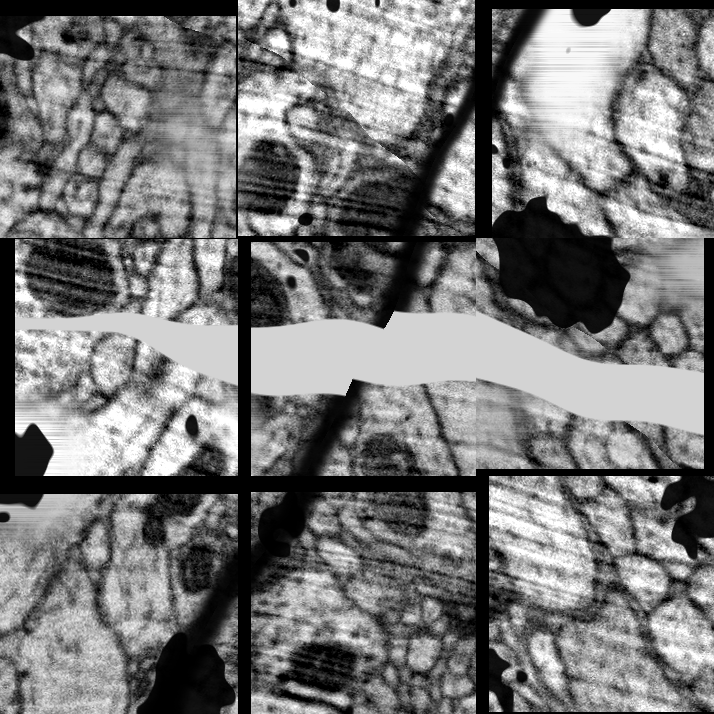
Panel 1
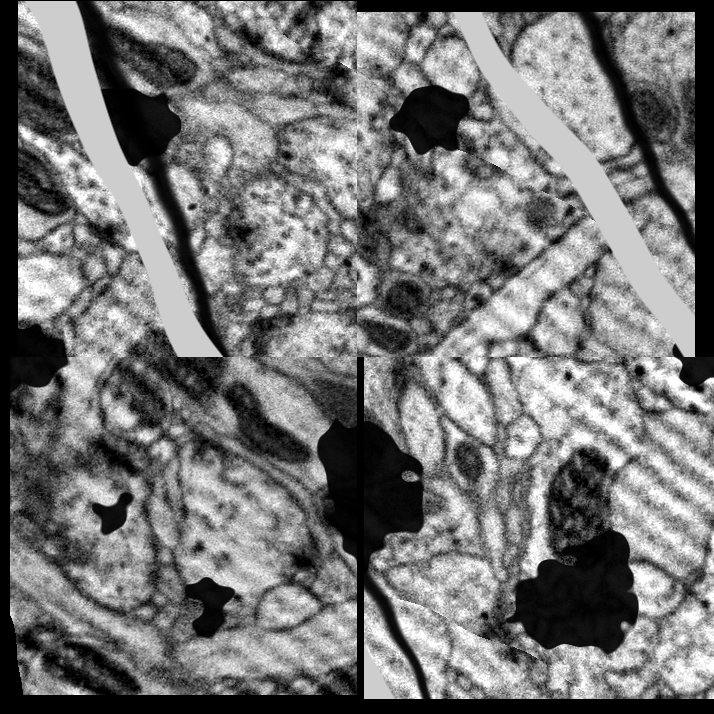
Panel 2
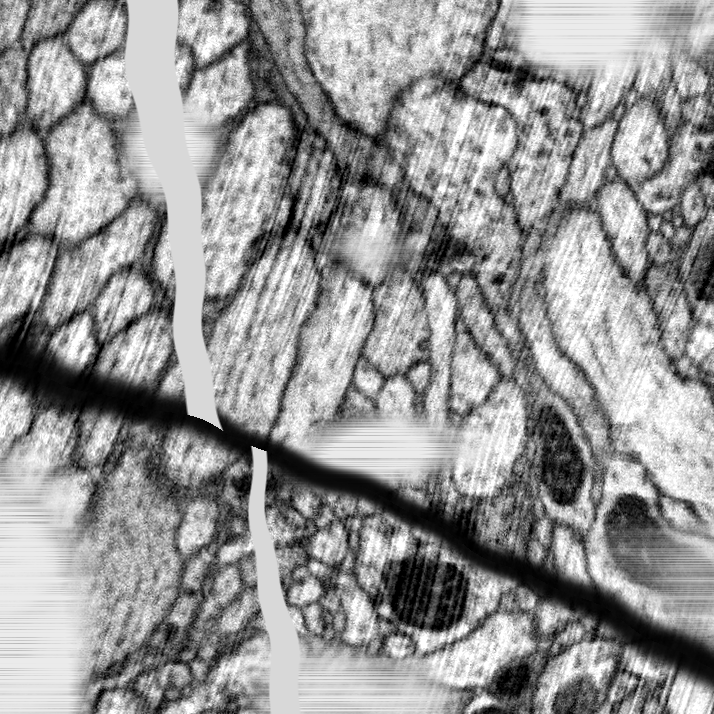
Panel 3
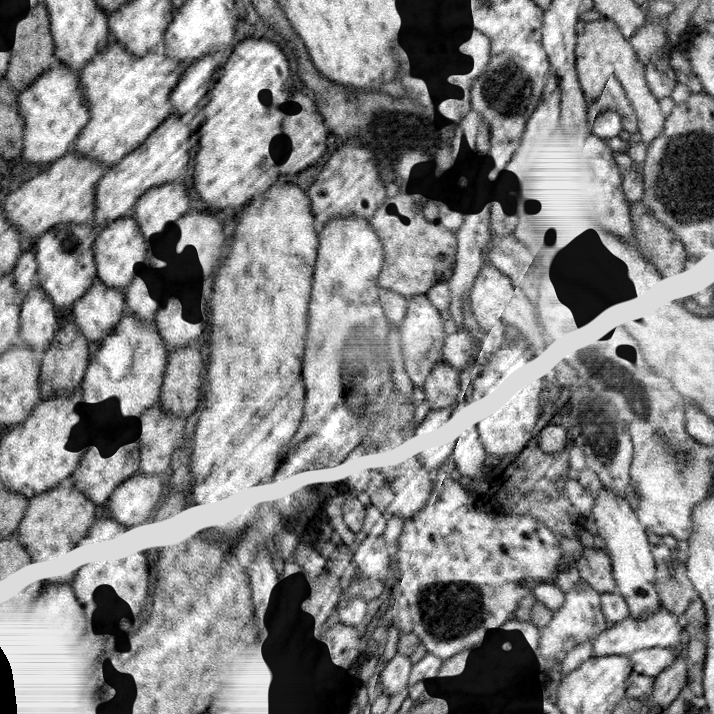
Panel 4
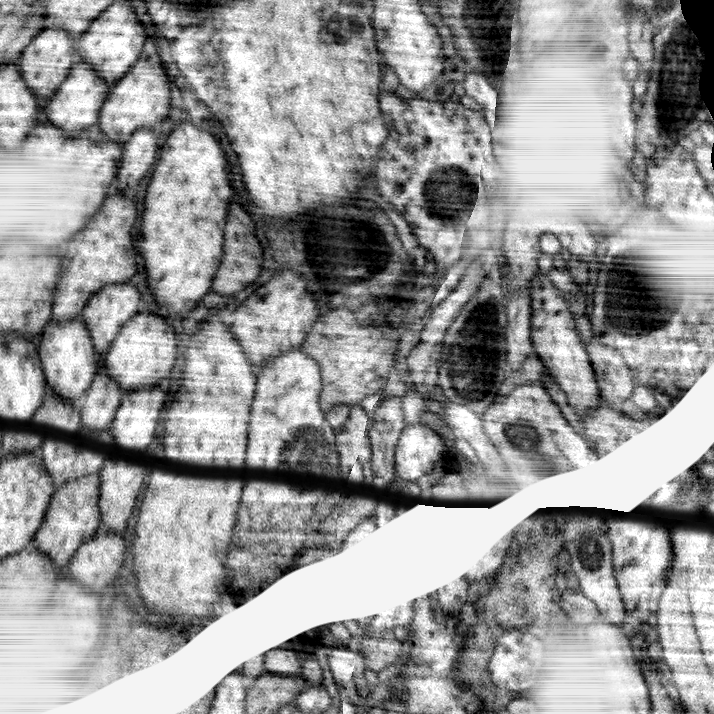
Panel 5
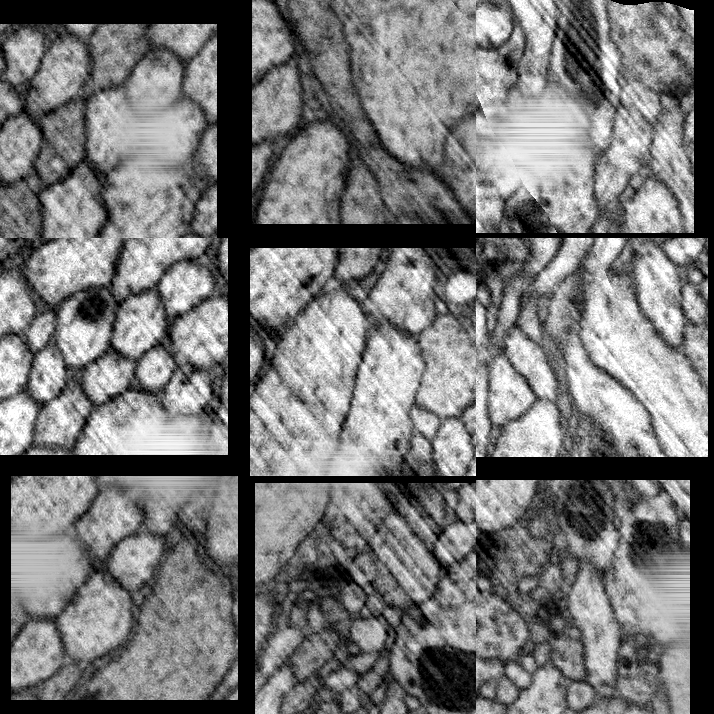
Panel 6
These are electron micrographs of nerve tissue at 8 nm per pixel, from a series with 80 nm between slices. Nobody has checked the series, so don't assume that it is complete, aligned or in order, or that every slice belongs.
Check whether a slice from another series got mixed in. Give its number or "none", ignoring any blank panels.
2

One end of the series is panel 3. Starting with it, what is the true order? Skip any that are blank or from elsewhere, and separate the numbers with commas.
3, 6, 4, 1, 5

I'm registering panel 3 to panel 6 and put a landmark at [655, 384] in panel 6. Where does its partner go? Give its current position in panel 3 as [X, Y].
[623, 369]

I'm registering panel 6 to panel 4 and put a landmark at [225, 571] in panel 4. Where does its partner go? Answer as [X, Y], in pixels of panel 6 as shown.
[211, 605]

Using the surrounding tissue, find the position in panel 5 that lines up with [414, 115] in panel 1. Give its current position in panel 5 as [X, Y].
[251, 170]

